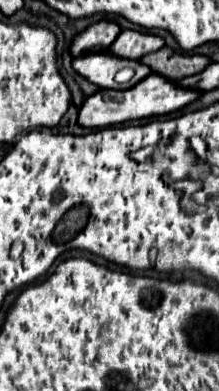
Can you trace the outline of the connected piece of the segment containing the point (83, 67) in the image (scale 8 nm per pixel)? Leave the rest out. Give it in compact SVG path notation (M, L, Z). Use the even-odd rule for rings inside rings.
M93 53L93 55L87 55L87 57L79 57L79 59L73 61L73 67L75 67L77 73L87 77L91 83L95 83L101 89L129 89L137 81L145 79L151 73L151 67L143 65L141 61L121 59L113 53ZM121 67L133 67L135 69L133 79L123 83L123 85L115 83L115 73Z

